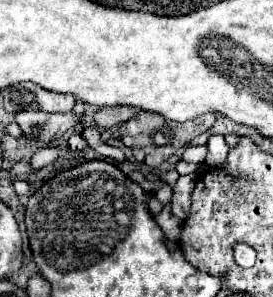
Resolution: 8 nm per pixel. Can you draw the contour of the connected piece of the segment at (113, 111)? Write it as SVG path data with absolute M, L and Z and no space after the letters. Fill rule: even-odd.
M117 106L117 108L99 108L95 112L95 124L101 130L117 130L121 124L137 116L137 108L131 106Z

